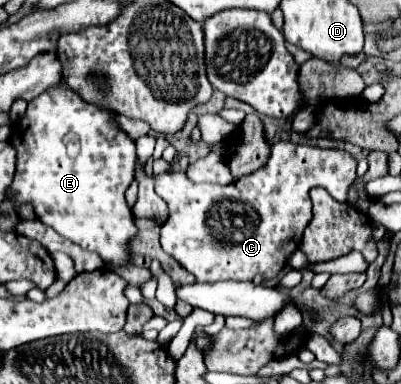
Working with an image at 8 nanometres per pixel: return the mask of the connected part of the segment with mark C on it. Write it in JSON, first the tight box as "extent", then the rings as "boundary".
{"extent":[153,141,357,283],"boundary":[[[281,141],[273,145],[267,165],[231,185],[191,183],[185,173],[177,171],[153,174],[155,191],[169,207],[169,217],[161,227],[161,247],[191,271],[199,283],[217,283],[227,279],[251,281],[255,275],[273,279],[285,267],[287,257],[299,247],[297,231],[303,231],[311,221],[309,191],[313,187],[325,187],[337,202],[347,202],[347,191],[357,177],[355,169],[357,161],[345,149],[321,149]]]}

